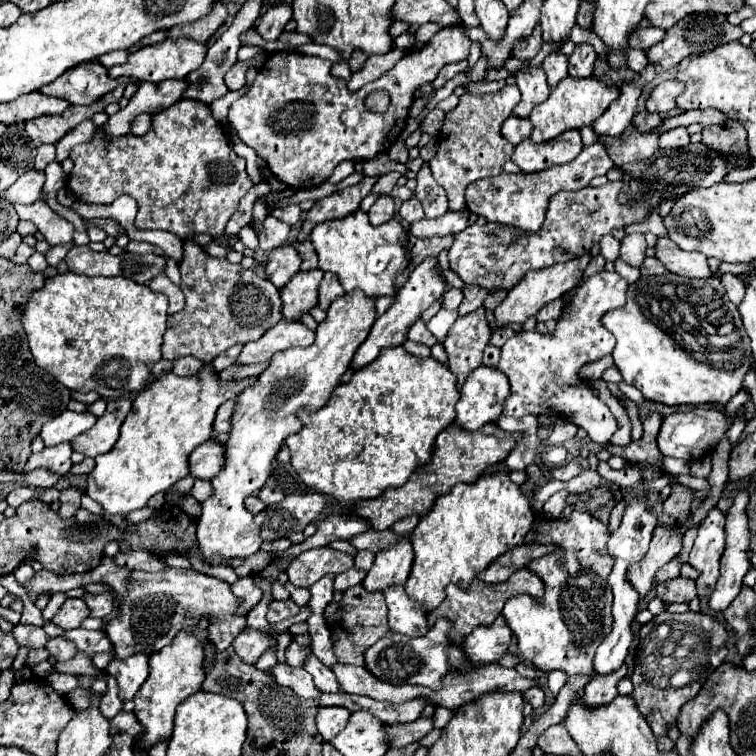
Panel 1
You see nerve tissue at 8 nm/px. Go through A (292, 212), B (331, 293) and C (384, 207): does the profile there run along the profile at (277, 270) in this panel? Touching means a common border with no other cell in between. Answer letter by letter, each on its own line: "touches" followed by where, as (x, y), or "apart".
A: apart
B: apart
C: apart

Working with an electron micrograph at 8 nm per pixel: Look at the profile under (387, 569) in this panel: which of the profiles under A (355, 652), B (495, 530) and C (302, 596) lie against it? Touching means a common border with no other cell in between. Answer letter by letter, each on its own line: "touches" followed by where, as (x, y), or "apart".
A: touches (370, 591)
B: touches (412, 560)
C: apart

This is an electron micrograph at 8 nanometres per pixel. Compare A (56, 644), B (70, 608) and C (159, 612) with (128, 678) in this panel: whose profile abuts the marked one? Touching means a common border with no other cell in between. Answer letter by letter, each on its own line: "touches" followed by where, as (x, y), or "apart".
A: apart
B: apart
C: touches (132, 655)

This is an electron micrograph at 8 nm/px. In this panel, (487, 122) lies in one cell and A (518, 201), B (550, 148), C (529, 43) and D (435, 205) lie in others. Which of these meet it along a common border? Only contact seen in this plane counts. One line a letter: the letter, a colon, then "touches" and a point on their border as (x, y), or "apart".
A: touches (484, 178)
B: touches (514, 160)
C: apart
D: touches (438, 185)

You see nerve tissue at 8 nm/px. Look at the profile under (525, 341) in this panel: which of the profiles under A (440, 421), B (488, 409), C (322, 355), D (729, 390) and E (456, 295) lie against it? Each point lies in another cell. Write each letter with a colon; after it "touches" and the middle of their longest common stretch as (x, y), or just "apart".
A: apart
B: touches (508, 385)
C: apart
D: touches (612, 310)
E: apart

